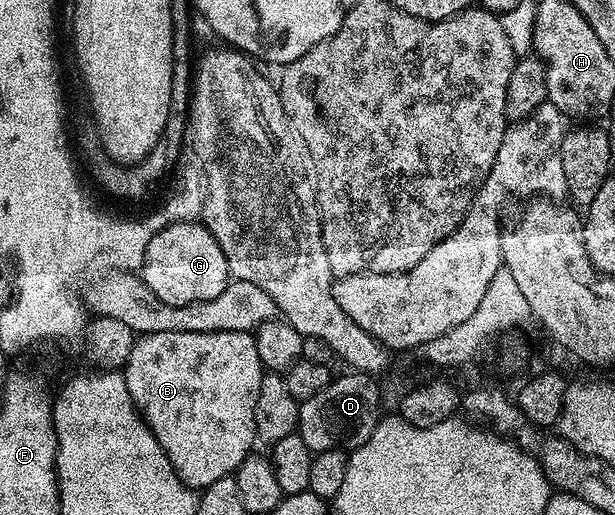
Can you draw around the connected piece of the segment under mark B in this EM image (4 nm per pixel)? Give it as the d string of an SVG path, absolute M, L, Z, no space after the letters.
M150 332L138 335L133 341L133 349L127 358L123 369L127 390L131 394L133 404L145 419L145 425L155 434L159 446L167 454L173 469L179 474L183 483L191 489L203 490L211 486L211 482L219 482L219 478L233 476L238 466L254 451L253 444L257 440L255 430L255 398L259 398L259 382L263 375L259 350L253 332L160 332L151 334Z

